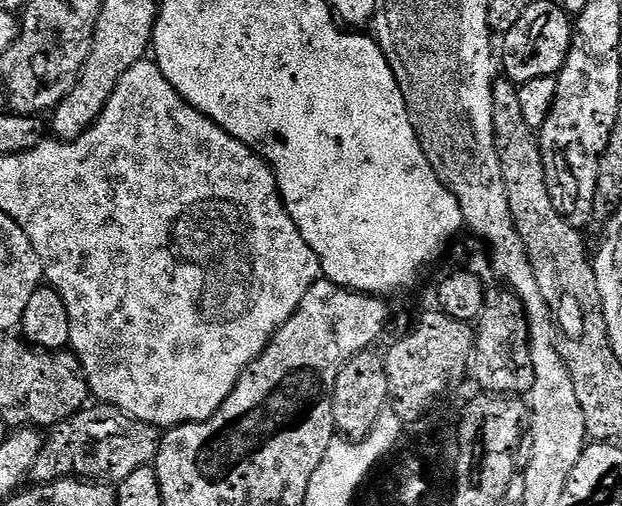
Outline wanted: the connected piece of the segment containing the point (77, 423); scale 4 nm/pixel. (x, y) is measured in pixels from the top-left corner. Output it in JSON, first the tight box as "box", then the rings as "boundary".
{"box":[31,403,162,484],"boundary":[[[98,403],[96,405],[97,408],[93,407],[94,406],[89,406],[82,411],[76,412],[74,416],[67,418],[62,424],[56,425],[56,427],[48,433],[48,436],[50,436],[49,438],[47,436],[47,439],[44,441],[41,453],[38,455],[31,473],[32,479],[35,478],[34,481],[36,481],[37,484],[51,484],[54,480],[71,480],[74,478],[80,478],[90,482],[120,482],[127,478],[127,474],[135,474],[135,470],[150,467],[150,465],[156,461],[157,451],[161,445],[162,433],[154,424],[148,424],[142,420],[135,420],[133,417],[128,416],[123,410],[111,407],[110,404]]]}

